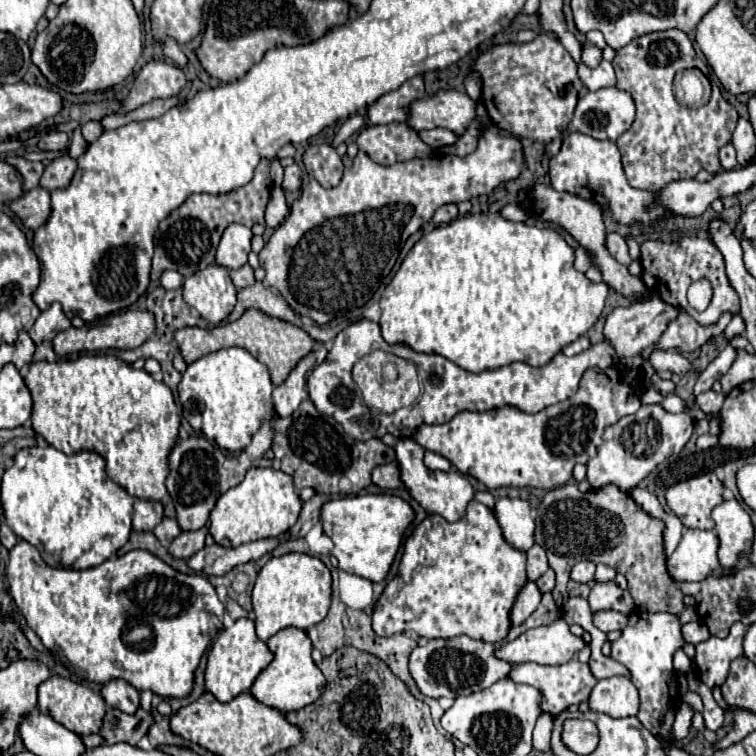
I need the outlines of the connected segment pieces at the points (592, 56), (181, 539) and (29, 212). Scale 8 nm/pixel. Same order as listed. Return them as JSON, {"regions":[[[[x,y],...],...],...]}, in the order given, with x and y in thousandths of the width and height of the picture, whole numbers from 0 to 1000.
{"regions":[[[[775,58],[772,66],[770,66],[770,79],[778,85],[778,87],[791,87],[791,82],[796,79],[796,66],[783,61],[783,58]]],[[[275,696],[265,698],[265,701],[251,701],[251,704],[241,704],[238,709],[233,709],[222,725],[222,730],[230,738],[241,738],[249,741],[254,733],[259,733],[259,728],[270,725],[270,712],[275,706]]],[[[45,249],[34,254],[26,265],[13,270],[13,278],[29,291],[29,296],[40,304],[50,304],[66,283],[66,257],[58,249]]]]}

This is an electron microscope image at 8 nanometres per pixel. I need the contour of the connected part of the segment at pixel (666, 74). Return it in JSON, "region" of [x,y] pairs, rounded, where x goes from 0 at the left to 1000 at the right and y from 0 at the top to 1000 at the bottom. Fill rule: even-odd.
{"region":[[[878,40],[878,42],[862,42],[862,45],[844,48],[831,61],[825,61],[815,69],[815,74],[810,79],[810,87],[812,87],[815,103],[817,103],[815,116],[831,122],[839,130],[839,138],[841,138],[841,156],[839,156],[836,167],[823,180],[815,183],[815,193],[823,204],[823,220],[825,220],[825,228],[828,228],[828,235],[831,235],[833,246],[847,249],[847,251],[870,254],[873,249],[878,249],[881,243],[886,243],[892,238],[918,235],[926,225],[937,225],[939,230],[947,230],[952,225],[950,198],[966,188],[968,172],[974,169],[974,161],[976,161],[976,151],[968,143],[968,138],[955,130],[952,111],[942,111],[942,130],[929,143],[902,143],[897,138],[897,132],[889,122],[889,106],[892,106],[892,98],[897,93],[923,90],[937,103],[942,98],[937,85],[931,79],[921,77],[921,69],[918,69],[915,56],[907,48],[907,42],[902,42],[902,40]]]}

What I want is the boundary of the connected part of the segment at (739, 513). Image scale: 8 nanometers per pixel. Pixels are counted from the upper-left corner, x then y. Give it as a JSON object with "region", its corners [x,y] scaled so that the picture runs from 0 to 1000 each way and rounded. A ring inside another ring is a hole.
{"region":[[[971,659],[950,667],[942,675],[942,685],[947,690],[947,706],[952,712],[952,746],[955,751],[971,751],[979,746],[979,733],[995,728],[997,696],[992,690],[992,683]]]}

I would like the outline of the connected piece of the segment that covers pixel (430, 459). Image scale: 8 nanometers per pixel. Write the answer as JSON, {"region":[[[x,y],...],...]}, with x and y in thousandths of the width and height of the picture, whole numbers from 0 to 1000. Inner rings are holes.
{"region":[[[561,595],[561,616],[569,622],[590,622],[590,624],[598,619],[598,614],[587,603],[582,603],[571,595]]]}

